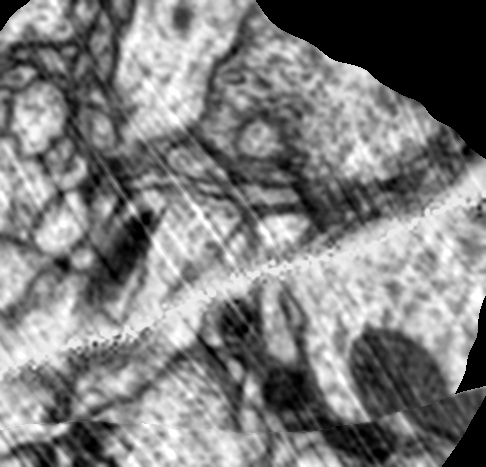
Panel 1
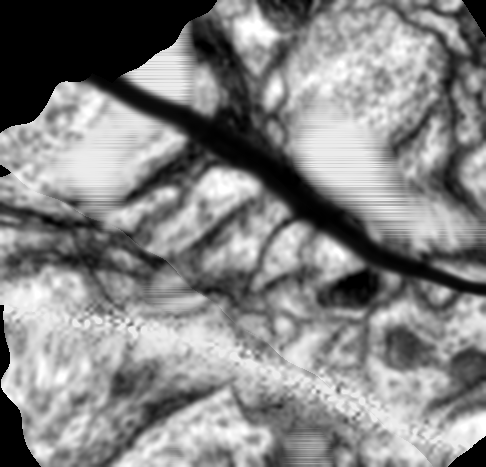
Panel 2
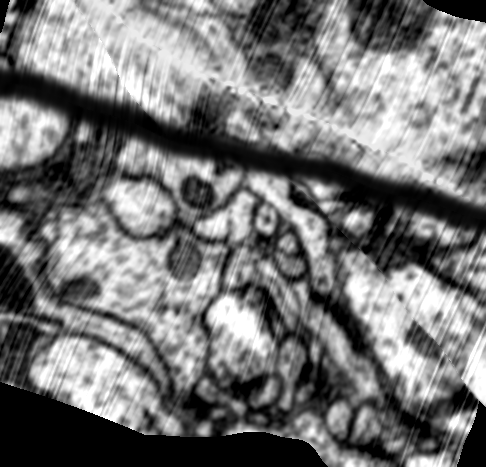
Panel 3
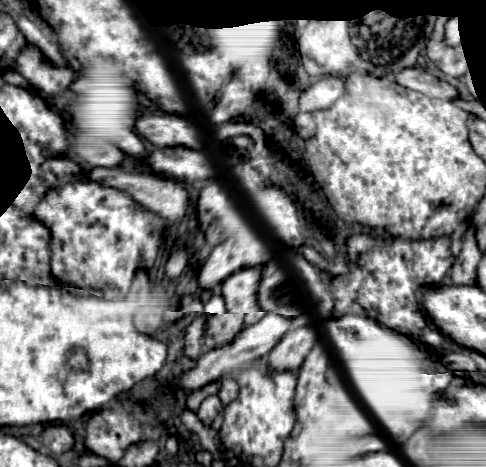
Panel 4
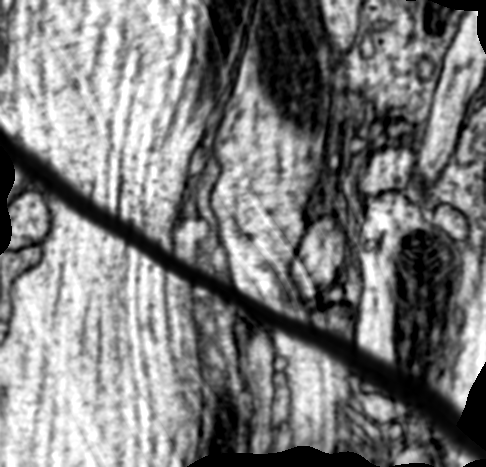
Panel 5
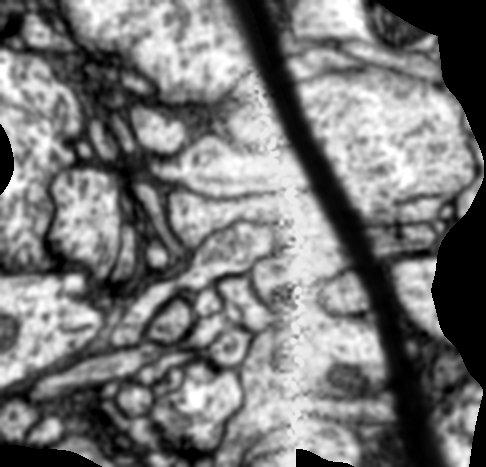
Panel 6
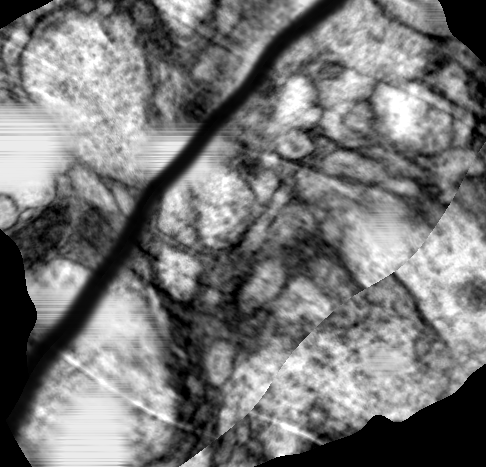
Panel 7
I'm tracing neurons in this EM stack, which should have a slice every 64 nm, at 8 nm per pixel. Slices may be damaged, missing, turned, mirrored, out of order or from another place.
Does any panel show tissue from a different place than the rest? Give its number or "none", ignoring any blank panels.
5

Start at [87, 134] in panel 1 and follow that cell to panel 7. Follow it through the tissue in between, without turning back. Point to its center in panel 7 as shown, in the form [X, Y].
[351, 163]

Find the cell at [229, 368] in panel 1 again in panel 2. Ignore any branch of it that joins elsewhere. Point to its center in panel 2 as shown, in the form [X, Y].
[277, 133]

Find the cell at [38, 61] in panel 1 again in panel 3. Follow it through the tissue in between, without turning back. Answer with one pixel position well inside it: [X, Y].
[291, 360]

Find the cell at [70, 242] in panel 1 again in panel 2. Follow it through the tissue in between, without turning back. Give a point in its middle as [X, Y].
[287, 296]

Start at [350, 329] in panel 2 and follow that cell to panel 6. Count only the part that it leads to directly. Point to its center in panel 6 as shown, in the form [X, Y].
[231, 347]

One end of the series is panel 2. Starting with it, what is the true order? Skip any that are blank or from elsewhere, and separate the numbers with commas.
2, 4, 6, 3, 7, 1

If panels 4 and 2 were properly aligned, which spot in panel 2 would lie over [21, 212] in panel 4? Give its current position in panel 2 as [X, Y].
[120, 375]

